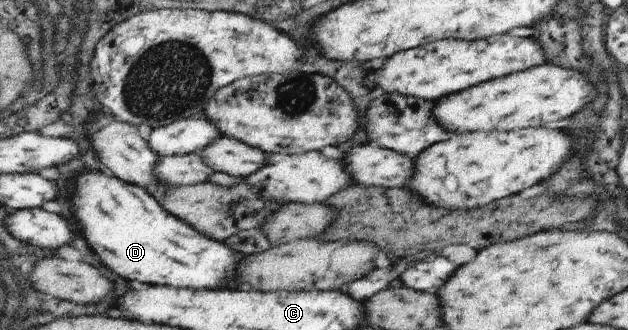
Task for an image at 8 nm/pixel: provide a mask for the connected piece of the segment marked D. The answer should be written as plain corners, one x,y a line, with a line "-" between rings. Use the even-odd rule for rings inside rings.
84,170
85,172
83,172
83,174
79,174
79,176
75,178
77,202
75,202
75,198
73,198
72,209
75,211
75,204
77,204
77,218
75,218
75,220
79,220
79,222
74,222
74,224
81,224
89,246
97,252
99,258
101,258
101,262
103,262
107,268
111,268
113,272
117,272
119,276
123,276
123,278
127,278
127,280
141,280
141,282
147,282
147,284
167,284
167,286
177,286
177,288
179,288
179,286
183,286
183,288
227,288
227,282
229,282
231,278
235,278
238,262
243,256
227,242
224,243
223,241
213,240
196,228
193,228
190,224
182,221
179,217
173,216
173,214
167,212
161,204
159,197
153,196
146,188
125,182
124,180
118,179
115,175
107,176
105,172
99,170

